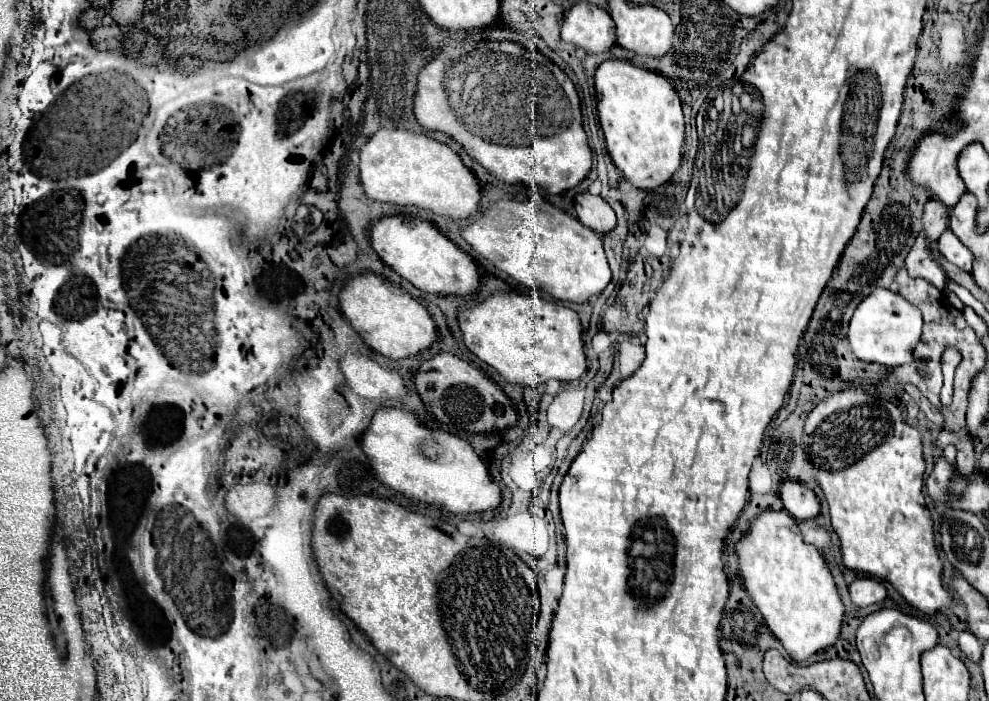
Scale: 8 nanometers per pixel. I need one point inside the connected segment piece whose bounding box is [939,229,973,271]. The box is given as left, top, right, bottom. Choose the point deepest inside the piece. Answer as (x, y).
(950, 247)

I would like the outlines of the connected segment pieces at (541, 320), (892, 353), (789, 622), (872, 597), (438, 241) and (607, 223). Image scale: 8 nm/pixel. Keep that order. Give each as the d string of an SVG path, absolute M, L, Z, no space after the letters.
M539 292L491 293L477 305L459 309L459 327L467 349L497 369L509 383L539 387L547 379L573 381L585 371L581 321L569 307L545 301Z
M877 289L871 295L867 295L855 309L849 323L847 339L857 359L887 365L887 367L897 367L911 363L913 349L921 337L921 325L923 319L919 309L915 309L901 295L889 289Z
M787 511L759 513L751 521L751 531L737 541L735 557L745 591L763 615L765 625L781 641L787 655L801 663L835 643L843 621L843 603L823 555L803 541L793 521Z
M863 577L863 579L855 579L849 585L849 595L851 595L851 601L857 607L867 607L867 605L883 601L887 597L887 591L885 591L885 587L883 587L881 581Z
M401 215L381 217L369 229L369 237L377 255L421 291L437 295L469 295L479 289L479 269L475 261L449 241L431 221L417 219L417 225L413 225Z
M579 193L575 197L575 211L579 221L585 227L591 227L597 233L607 233L615 227L617 219L615 219L615 211L611 209L611 205L599 197L599 195L591 195L591 193Z

